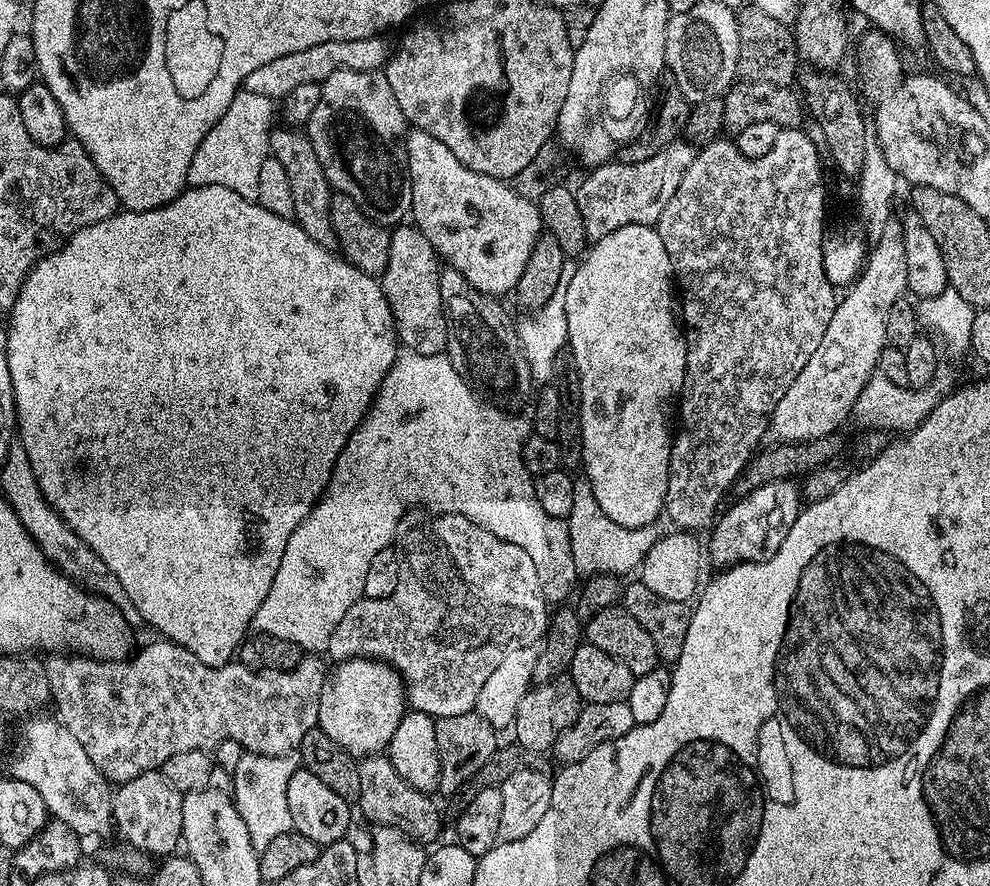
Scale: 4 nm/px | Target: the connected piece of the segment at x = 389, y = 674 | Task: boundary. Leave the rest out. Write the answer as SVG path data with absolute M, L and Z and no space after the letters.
M367 656L341 660L335 667L333 672L331 669L327 673L322 686L322 698L318 706L318 726L332 741L337 742L340 748L354 757L363 758L385 751L406 711L406 685L400 673L391 664Z

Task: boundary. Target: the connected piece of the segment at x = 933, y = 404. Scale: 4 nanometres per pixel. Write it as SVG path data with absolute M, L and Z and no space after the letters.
M944 366L937 367L934 378L926 386L921 388L910 388L907 386L901 386L890 382L890 378L885 376L874 374L866 382L866 386L862 390L860 397L856 399L856 406L854 409L854 416L857 416L862 423L865 424L865 429L868 430L883 430L889 434L907 434L912 431L913 428L920 427L920 423L930 415L938 406L938 402L942 402L952 391L957 387L958 381L956 381L956 372L952 368L944 368Z

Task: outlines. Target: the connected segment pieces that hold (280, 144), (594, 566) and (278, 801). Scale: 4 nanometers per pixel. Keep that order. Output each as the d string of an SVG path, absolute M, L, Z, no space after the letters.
M276 126L268 135L268 147L271 156L278 158L278 162L286 166L286 175L290 178L290 191L294 194L296 223L302 230L306 230L310 238L314 238L314 242L318 242L323 248L335 249L336 235L330 218L334 189L322 170L322 162L318 162L318 154L314 154L310 138L303 131L293 130L288 126Z
M586 478L575 479L573 509L566 518L570 534L573 569L584 576L615 575L632 573L639 567L646 554L660 537L657 525L640 528L622 527L602 513L594 498L593 488Z
M297 750L286 756L264 756L245 753L239 759L238 766L232 773L232 797L236 809L242 816L251 844L259 852L274 841L279 834L293 831L293 819L287 805L286 789L289 780L303 765L300 752Z

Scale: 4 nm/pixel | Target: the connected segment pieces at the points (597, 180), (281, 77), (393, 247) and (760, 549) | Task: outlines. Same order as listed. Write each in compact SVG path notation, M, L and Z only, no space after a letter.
M681 138L658 150L654 158L646 158L646 162L609 162L591 169L580 188L575 189L578 211L582 214L589 241L606 238L606 234L614 234L614 230L622 230L622 226L655 225L662 210L666 210L666 202L674 198L674 190L678 190L682 174L690 170L690 162L694 162L696 153L697 149Z
M383 35L370 38L354 38L346 42L321 42L318 46L310 46L310 50L297 50L294 54L282 54L282 58L274 58L274 62L265 62L258 66L244 79L243 91L250 94L262 94L262 98L270 98L273 102L283 101L290 90L307 84L324 83L330 74L338 70L358 70L359 72L375 72L383 69L388 63L390 44L384 41Z
M404 222L391 229L390 262L386 262L386 270L379 277L380 288L384 292L386 302L390 306L390 314L396 323L396 339L401 345L418 354L441 355L448 346L448 315L444 312L442 290L440 289L441 261L435 250L426 242L426 238L411 223Z
M775 480L733 499L733 504L725 507L711 525L712 537L706 540L707 559L709 556L720 570L733 568L735 564L761 564L770 559L786 542L790 526L794 526L802 511L802 492L794 485L792 480Z

